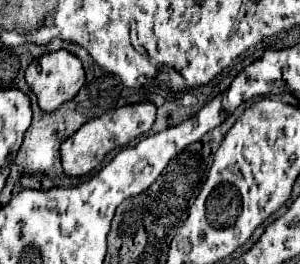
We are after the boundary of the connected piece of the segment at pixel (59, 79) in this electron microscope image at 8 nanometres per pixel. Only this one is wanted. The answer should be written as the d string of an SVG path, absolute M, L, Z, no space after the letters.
M59 49L35 59L27 67L25 79L37 95L39 107L55 111L79 93L85 83L85 71L77 55Z

